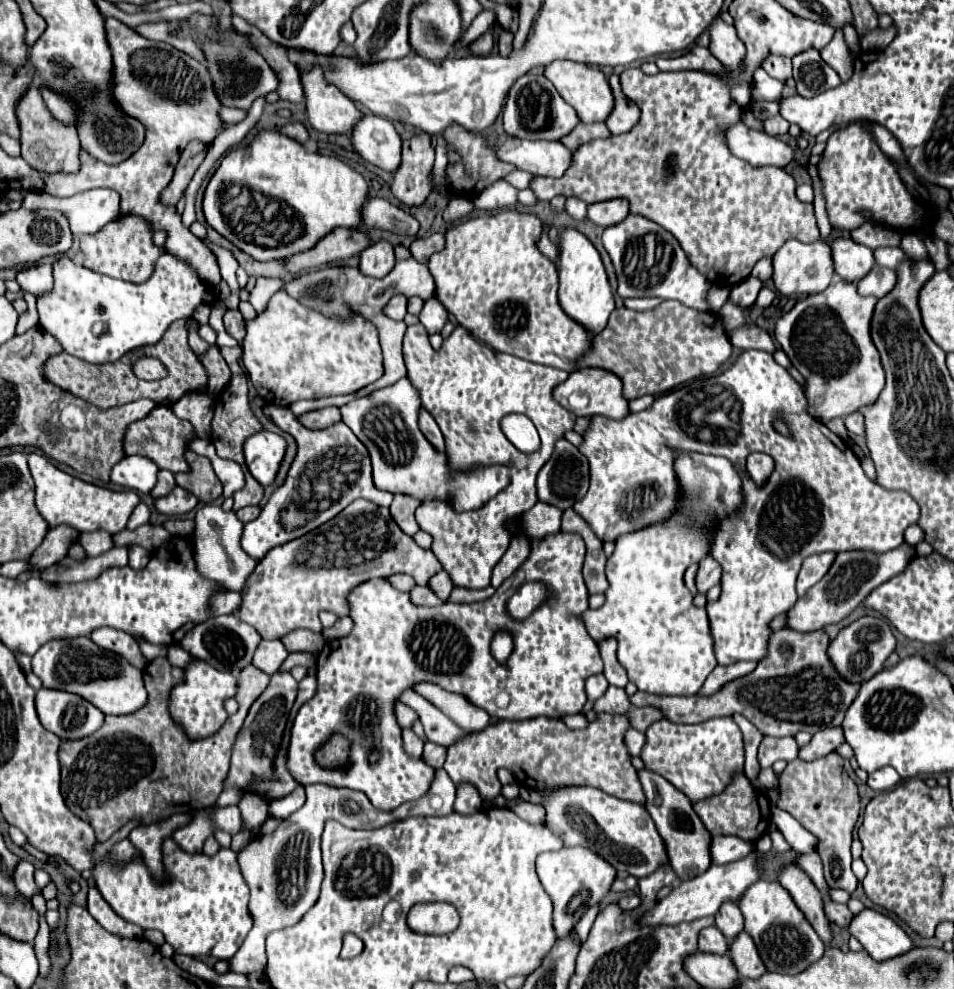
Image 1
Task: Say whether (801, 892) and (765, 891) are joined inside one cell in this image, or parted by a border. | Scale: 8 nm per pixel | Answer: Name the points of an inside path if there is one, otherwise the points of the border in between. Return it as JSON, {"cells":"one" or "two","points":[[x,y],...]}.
{"cells":"two","points":[[778,882],[789,892],[796,906],[806,917],[806,920],[812,925],[812,928],[818,933],[824,944],[828,946]]}

